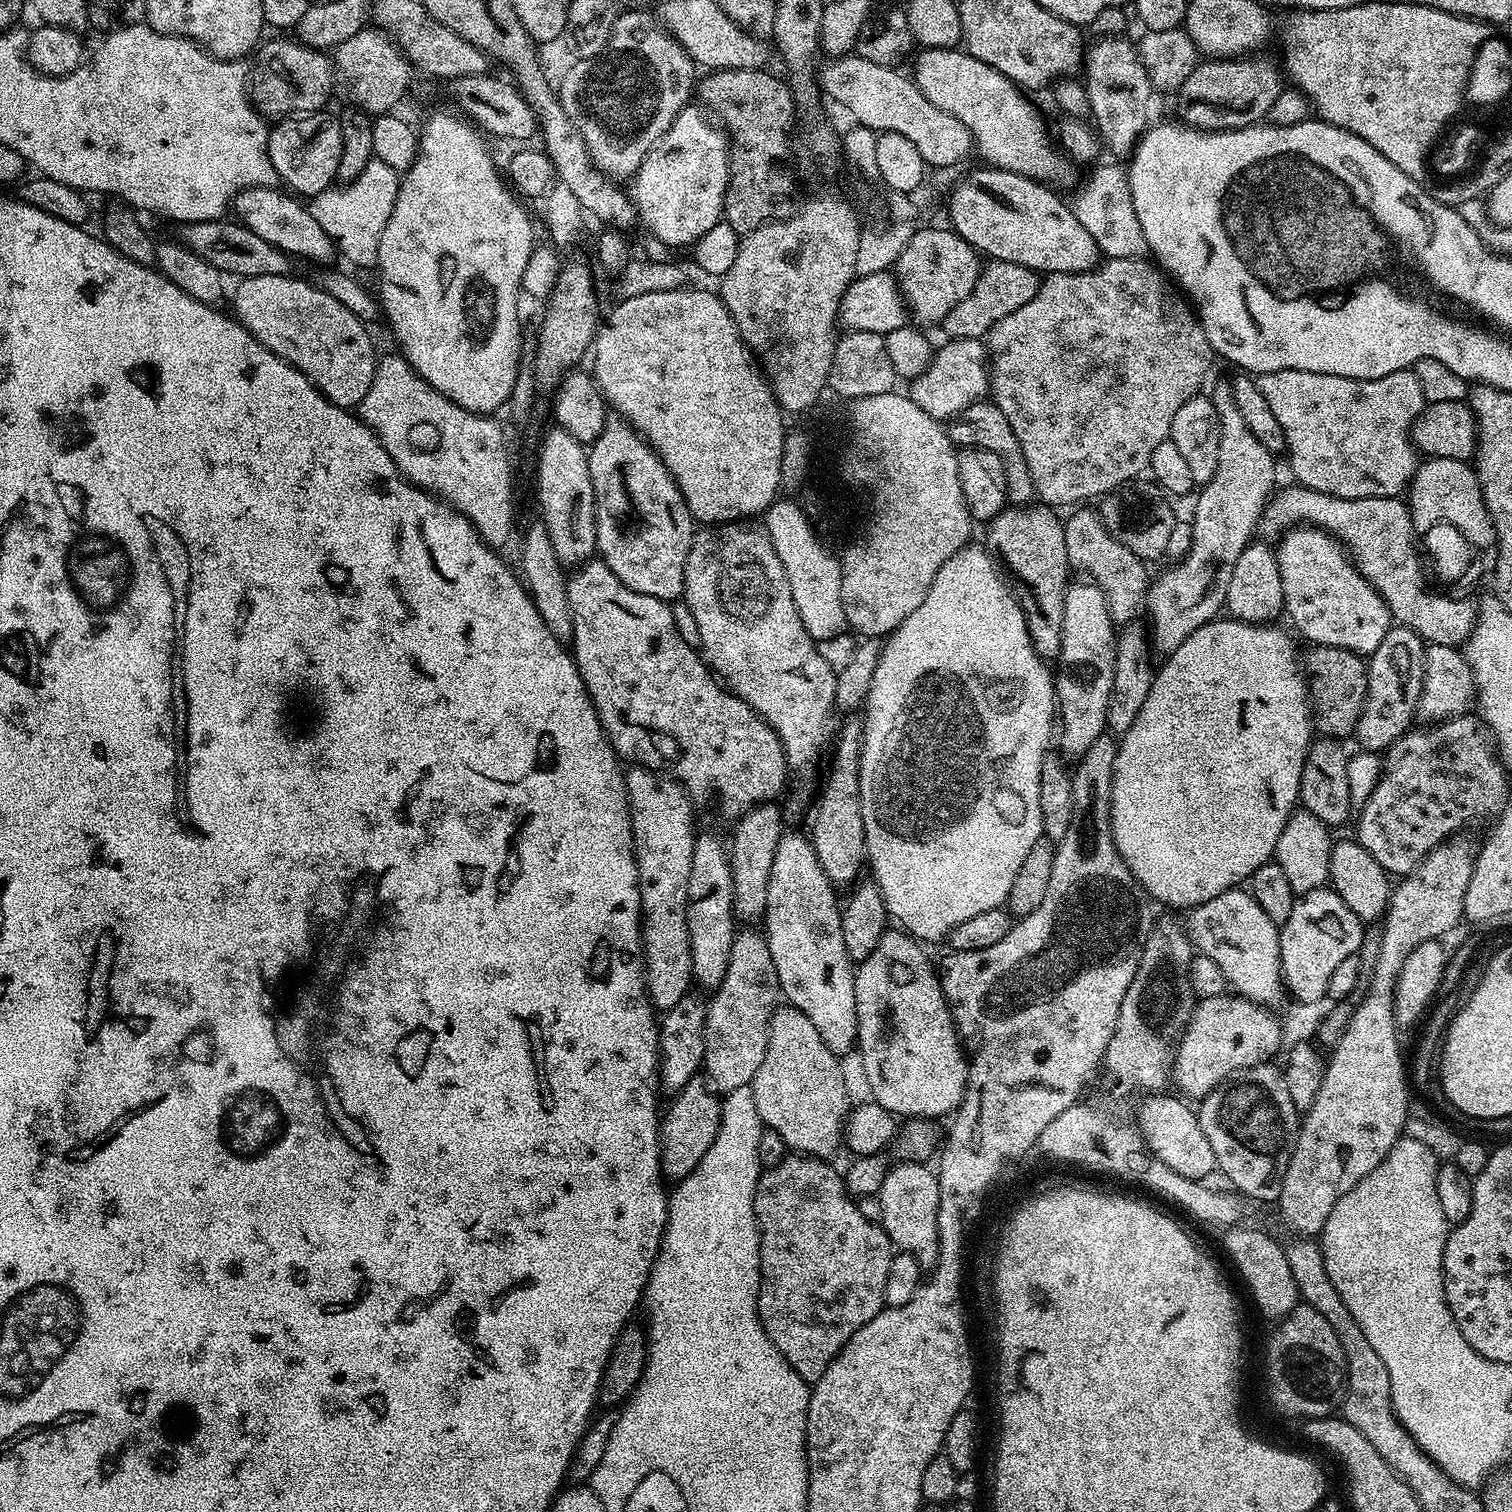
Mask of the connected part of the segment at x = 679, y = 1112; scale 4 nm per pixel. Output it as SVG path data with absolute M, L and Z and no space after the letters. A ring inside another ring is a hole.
M703 1079L691 1080L682 1091L675 1093L672 1105L667 1105L660 1122L660 1170L668 1182L679 1182L685 1180L706 1158L706 1150L714 1146L714 1138L718 1138L720 1129L720 1112L722 1100L719 1095Z

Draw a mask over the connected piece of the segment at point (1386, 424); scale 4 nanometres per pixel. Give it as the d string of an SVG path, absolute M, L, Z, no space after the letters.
M1291 368L1263 373L1258 383L1262 398L1266 398L1274 418L1278 418L1278 426L1282 426L1286 457L1303 487L1334 494L1338 498L1370 498L1399 497L1411 485L1418 467L1418 453L1412 443L1412 423L1426 407L1422 386L1412 370L1386 374L1373 380L1355 380Z

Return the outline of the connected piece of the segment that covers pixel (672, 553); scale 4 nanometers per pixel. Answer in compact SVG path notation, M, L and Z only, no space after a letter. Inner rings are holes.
M616 418L616 421L614 420L605 423L600 437L592 441L590 447L587 449L590 482L594 486L594 498L596 499L596 547L598 549L599 559L604 560L606 566L610 566L610 570L614 575L630 590L634 590L638 594L650 594L650 598L658 598L665 602L673 602L672 600L679 601L684 594L686 558L690 554L690 546L692 545L692 534L694 531L692 515L682 498L682 494L678 490L678 486L674 482L674 478L670 474L670 470L666 470L666 466L661 462L660 455L648 445L648 441L631 424L620 418Z

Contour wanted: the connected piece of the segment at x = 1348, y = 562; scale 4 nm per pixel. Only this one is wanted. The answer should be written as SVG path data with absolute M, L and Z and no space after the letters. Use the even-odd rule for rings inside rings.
M1297 526L1288 529L1279 537L1276 557L1278 574L1282 574L1284 612L1292 619L1293 626L1309 640L1309 645L1338 646L1361 654L1371 654L1378 650L1378 642L1386 638L1394 621L1378 590L1374 590L1374 586L1370 586L1370 582L1362 578L1362 574L1352 563L1352 557L1339 540L1335 540L1320 528Z

